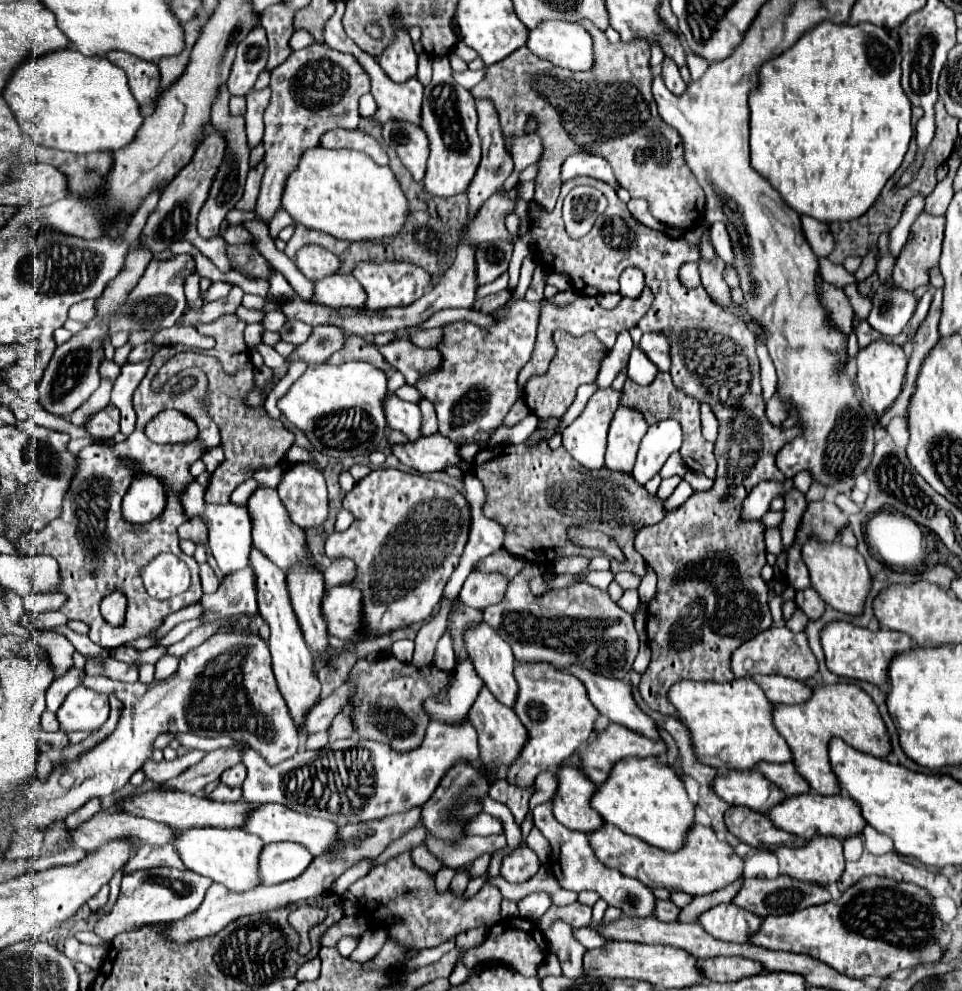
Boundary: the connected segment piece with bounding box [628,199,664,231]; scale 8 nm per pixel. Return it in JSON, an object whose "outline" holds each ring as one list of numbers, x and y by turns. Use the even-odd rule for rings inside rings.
{"outline":[[630,199,628,209,630,209,630,213,632,213,638,221,642,221,642,225,646,225,646,227,650,227,650,229,656,229,656,231,664,231,664,225,650,215,648,203,646,203,644,199]]}

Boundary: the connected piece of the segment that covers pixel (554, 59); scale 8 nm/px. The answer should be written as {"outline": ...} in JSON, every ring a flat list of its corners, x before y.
{"outline":[[546,21,530,31,528,47,538,57,570,71,588,71,594,67,592,37,578,23]]}

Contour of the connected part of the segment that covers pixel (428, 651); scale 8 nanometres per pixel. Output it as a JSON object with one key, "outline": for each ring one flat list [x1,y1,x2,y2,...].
{"outline":[[442,601,442,607,440,607,440,613,426,625,420,629,418,637,416,637,416,651,414,651,414,659,412,659,412,665,414,667,426,667,432,663,432,657,434,657,434,649,436,649,436,643,438,639,442,637,442,633,446,631,446,619,448,619,448,611,450,611,452,603,450,601]]}

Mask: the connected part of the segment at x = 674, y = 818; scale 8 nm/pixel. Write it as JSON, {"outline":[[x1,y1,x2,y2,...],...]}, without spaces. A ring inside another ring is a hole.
{"outline":[[626,757,614,765,610,777,598,787,590,805,602,815,606,823,616,825,628,835,640,837,662,851,678,851,686,843,686,833,696,823,694,803,688,799,682,779,674,769,658,757]]}

